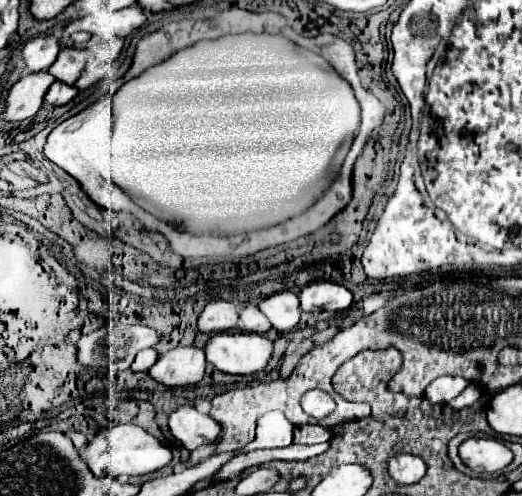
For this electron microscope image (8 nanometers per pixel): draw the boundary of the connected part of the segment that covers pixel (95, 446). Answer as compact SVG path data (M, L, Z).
M113 425L99 431L81 451L81 459L97 477L131 477L131 475L147 475L171 461L171 451L157 437L149 435L139 425Z

